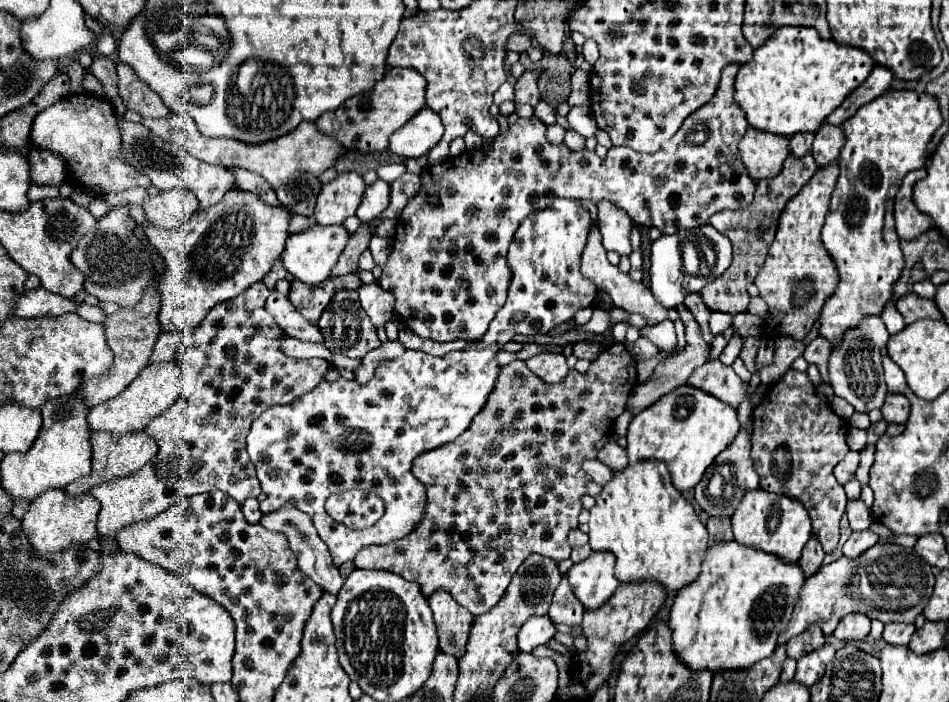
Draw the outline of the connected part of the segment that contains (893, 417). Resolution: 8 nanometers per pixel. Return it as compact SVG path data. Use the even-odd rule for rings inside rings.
M887 394L887 400L881 408L883 420L888 423L905 424L910 414L910 403L905 396Z

